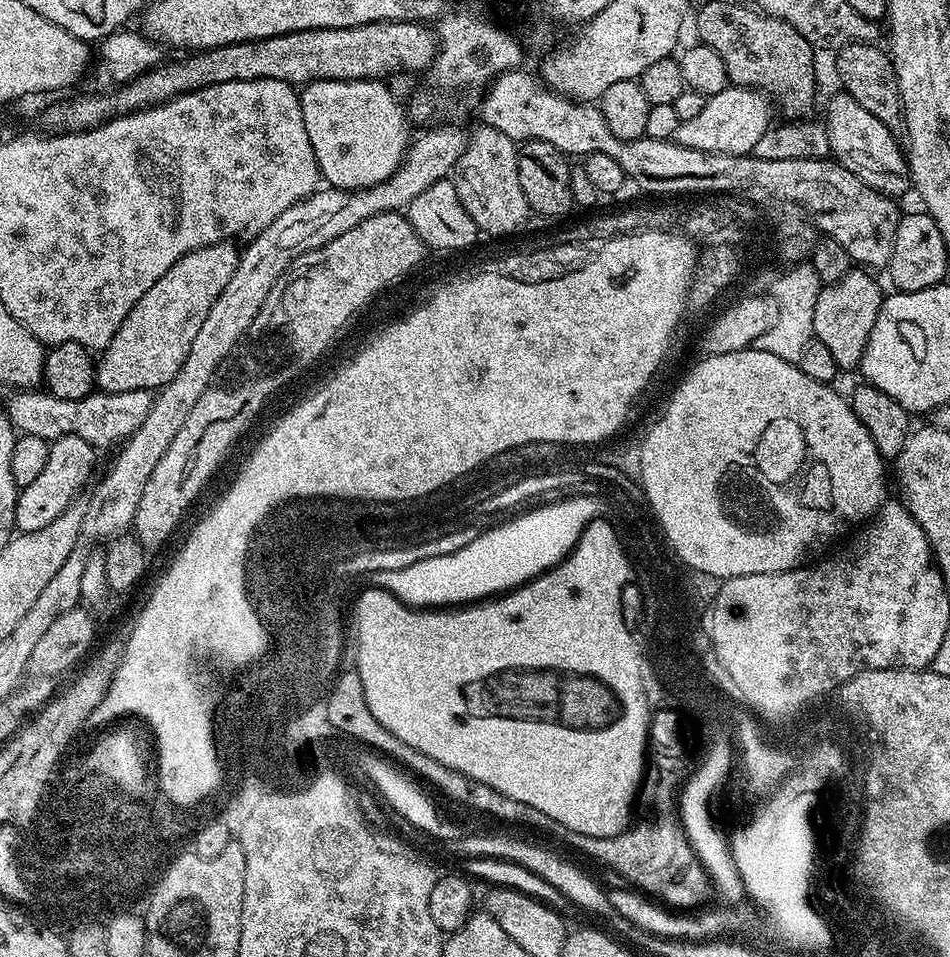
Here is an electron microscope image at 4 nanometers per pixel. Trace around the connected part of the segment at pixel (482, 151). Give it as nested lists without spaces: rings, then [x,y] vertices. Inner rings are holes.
[[[480,126],[476,133],[467,137],[468,145],[458,158],[450,177],[453,186],[466,206],[466,214],[474,218],[481,233],[489,232],[492,236],[508,236],[516,232],[530,217],[526,194],[522,194],[522,182],[518,182],[517,141],[510,139],[502,130]]]

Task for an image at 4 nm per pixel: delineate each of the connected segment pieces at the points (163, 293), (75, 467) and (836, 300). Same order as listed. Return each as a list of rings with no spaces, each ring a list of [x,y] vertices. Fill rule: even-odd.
[[[223,240],[195,248],[190,254],[178,258],[178,262],[174,262],[174,266],[170,266],[170,270],[166,270],[166,274],[162,274],[162,278],[158,278],[158,282],[154,282],[154,286],[150,286],[150,290],[146,290],[142,298],[138,298],[134,310],[126,314],[114,338],[110,338],[108,345],[103,348],[104,360],[95,361],[96,388],[99,391],[122,394],[134,390],[159,390],[166,386],[166,382],[170,382],[170,378],[174,378],[174,374],[178,374],[178,370],[182,370],[182,362],[186,362],[186,354],[190,354],[190,346],[194,346],[194,337],[198,335],[202,322],[206,322],[210,306],[218,302],[218,294],[226,290],[226,282],[230,282],[230,278],[234,278],[234,270],[238,270],[241,249],[234,245],[235,243]]]
[[[63,436],[48,445],[46,466],[30,486],[19,489],[16,498],[16,528],[20,532],[34,532],[50,526],[54,518],[62,515],[77,499],[84,483],[92,476],[96,468],[98,450],[86,438]]]
[[[868,270],[848,272],[838,282],[823,285],[818,302],[814,302],[813,337],[820,340],[822,346],[827,346],[830,354],[834,354],[837,369],[859,369],[862,350],[866,350],[870,330],[874,330],[874,318],[878,318],[882,291],[879,282],[872,276],[875,275]]]

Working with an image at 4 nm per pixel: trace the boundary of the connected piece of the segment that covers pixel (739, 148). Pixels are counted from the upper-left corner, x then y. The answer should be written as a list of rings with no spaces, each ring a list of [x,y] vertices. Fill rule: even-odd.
[[[723,88],[718,94],[705,99],[701,112],[694,114],[694,118],[682,120],[678,130],[674,130],[672,139],[690,150],[729,152],[732,156],[749,155],[754,146],[758,146],[758,138],[762,138],[770,126],[768,104],[770,108],[769,97],[757,89]]]

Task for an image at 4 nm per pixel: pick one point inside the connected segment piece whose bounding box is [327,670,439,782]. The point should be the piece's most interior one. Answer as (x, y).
(349, 714)

